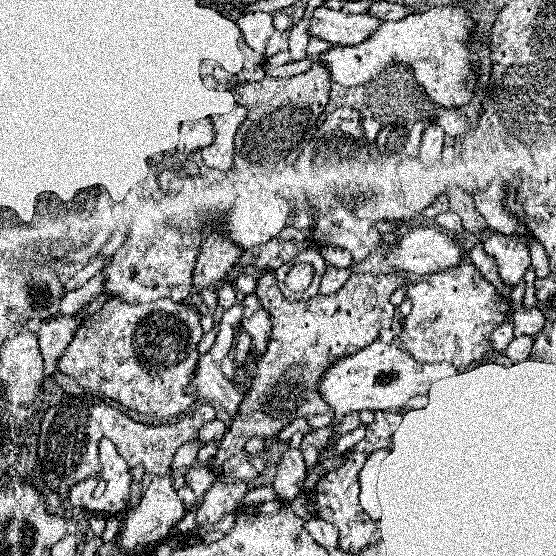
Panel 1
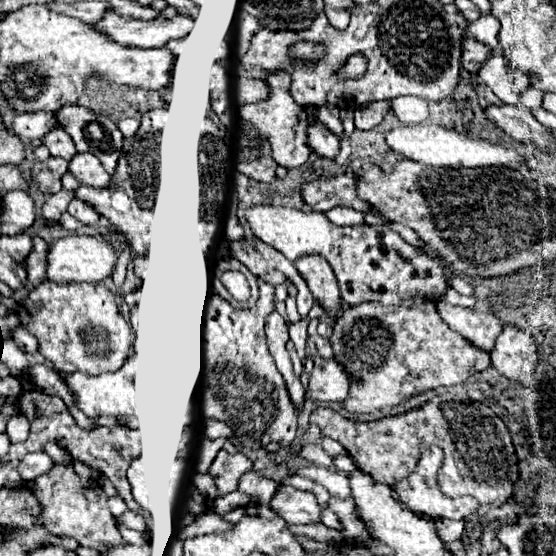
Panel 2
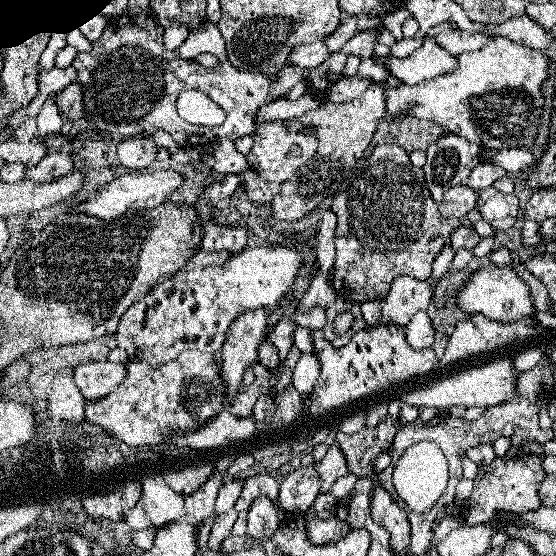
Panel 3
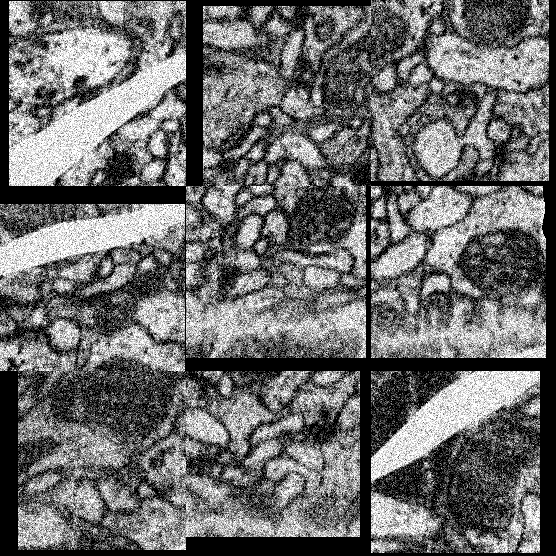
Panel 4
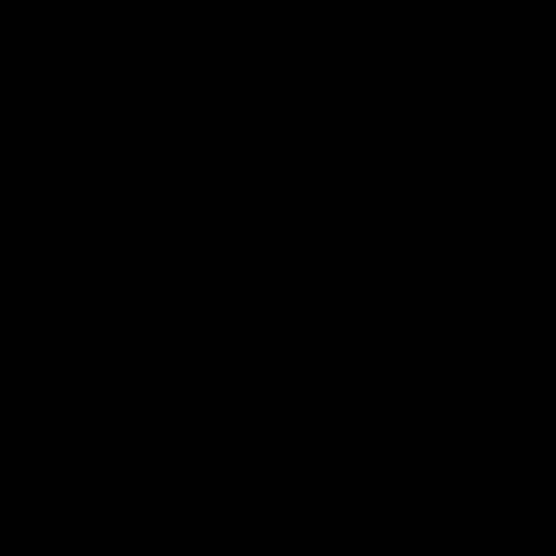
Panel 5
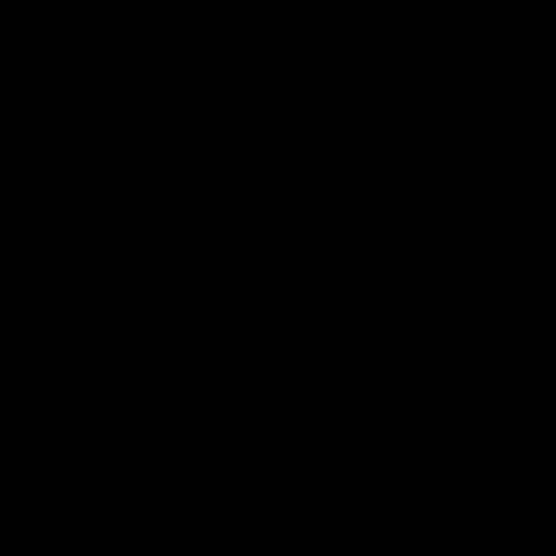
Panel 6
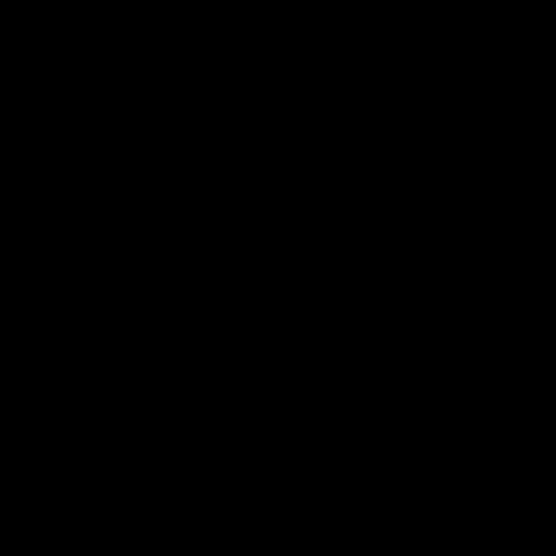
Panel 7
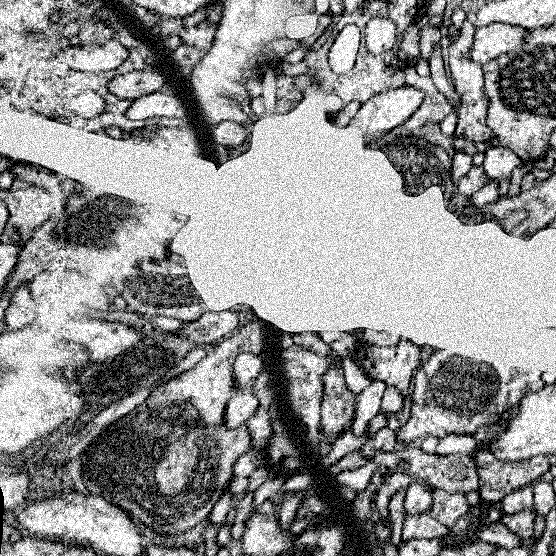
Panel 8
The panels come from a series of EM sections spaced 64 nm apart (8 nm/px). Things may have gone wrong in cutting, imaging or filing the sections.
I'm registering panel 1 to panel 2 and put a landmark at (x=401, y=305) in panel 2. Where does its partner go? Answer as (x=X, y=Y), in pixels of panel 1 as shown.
(x=127, y=301)

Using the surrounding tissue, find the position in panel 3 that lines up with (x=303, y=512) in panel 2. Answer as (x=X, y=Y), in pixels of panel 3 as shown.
(x=256, y=522)

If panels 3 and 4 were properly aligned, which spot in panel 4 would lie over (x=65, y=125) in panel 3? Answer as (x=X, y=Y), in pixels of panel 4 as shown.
(x=256, y=251)

